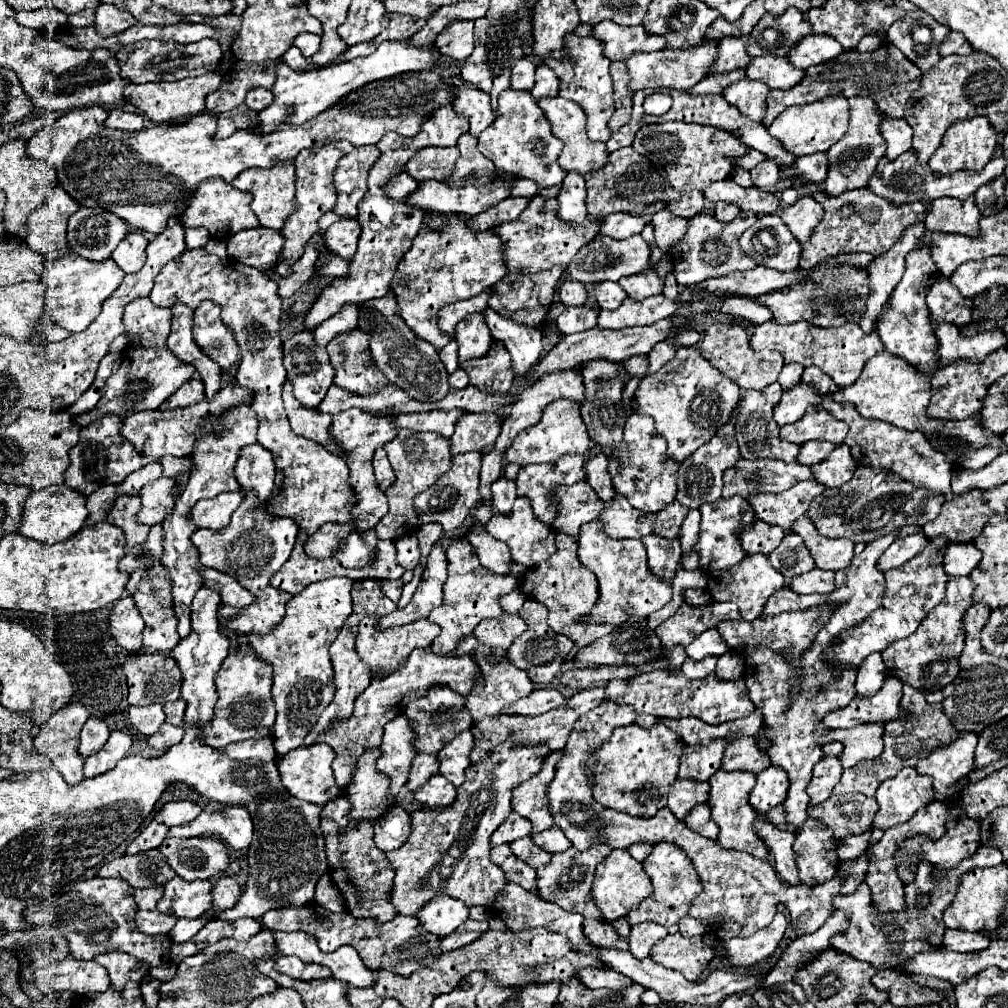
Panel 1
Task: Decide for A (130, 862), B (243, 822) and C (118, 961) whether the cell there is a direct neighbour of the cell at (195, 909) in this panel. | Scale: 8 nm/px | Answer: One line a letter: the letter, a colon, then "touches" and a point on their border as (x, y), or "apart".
A: touches (169, 880)
B: apart
C: apart

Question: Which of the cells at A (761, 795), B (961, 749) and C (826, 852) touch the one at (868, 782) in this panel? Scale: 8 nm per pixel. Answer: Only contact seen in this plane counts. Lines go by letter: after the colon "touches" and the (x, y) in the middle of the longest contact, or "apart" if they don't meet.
A: apart
B: touches (937, 748)
C: apart

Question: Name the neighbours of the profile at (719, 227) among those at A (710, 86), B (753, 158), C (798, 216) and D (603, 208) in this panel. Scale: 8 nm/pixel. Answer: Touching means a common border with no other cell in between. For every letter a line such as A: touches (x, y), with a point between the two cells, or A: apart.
A: apart
B: apart
C: apart
D: touches (697, 214)

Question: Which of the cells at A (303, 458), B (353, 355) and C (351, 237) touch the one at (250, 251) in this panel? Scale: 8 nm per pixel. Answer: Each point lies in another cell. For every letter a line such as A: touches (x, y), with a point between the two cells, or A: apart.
A: touches (246, 265)
B: apart
C: apart

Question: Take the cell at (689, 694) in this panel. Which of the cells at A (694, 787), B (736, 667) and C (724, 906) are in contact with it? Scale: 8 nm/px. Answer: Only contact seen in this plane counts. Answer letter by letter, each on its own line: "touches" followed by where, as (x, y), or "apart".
A: apart
B: touches (726, 679)
C: touches (622, 704)

